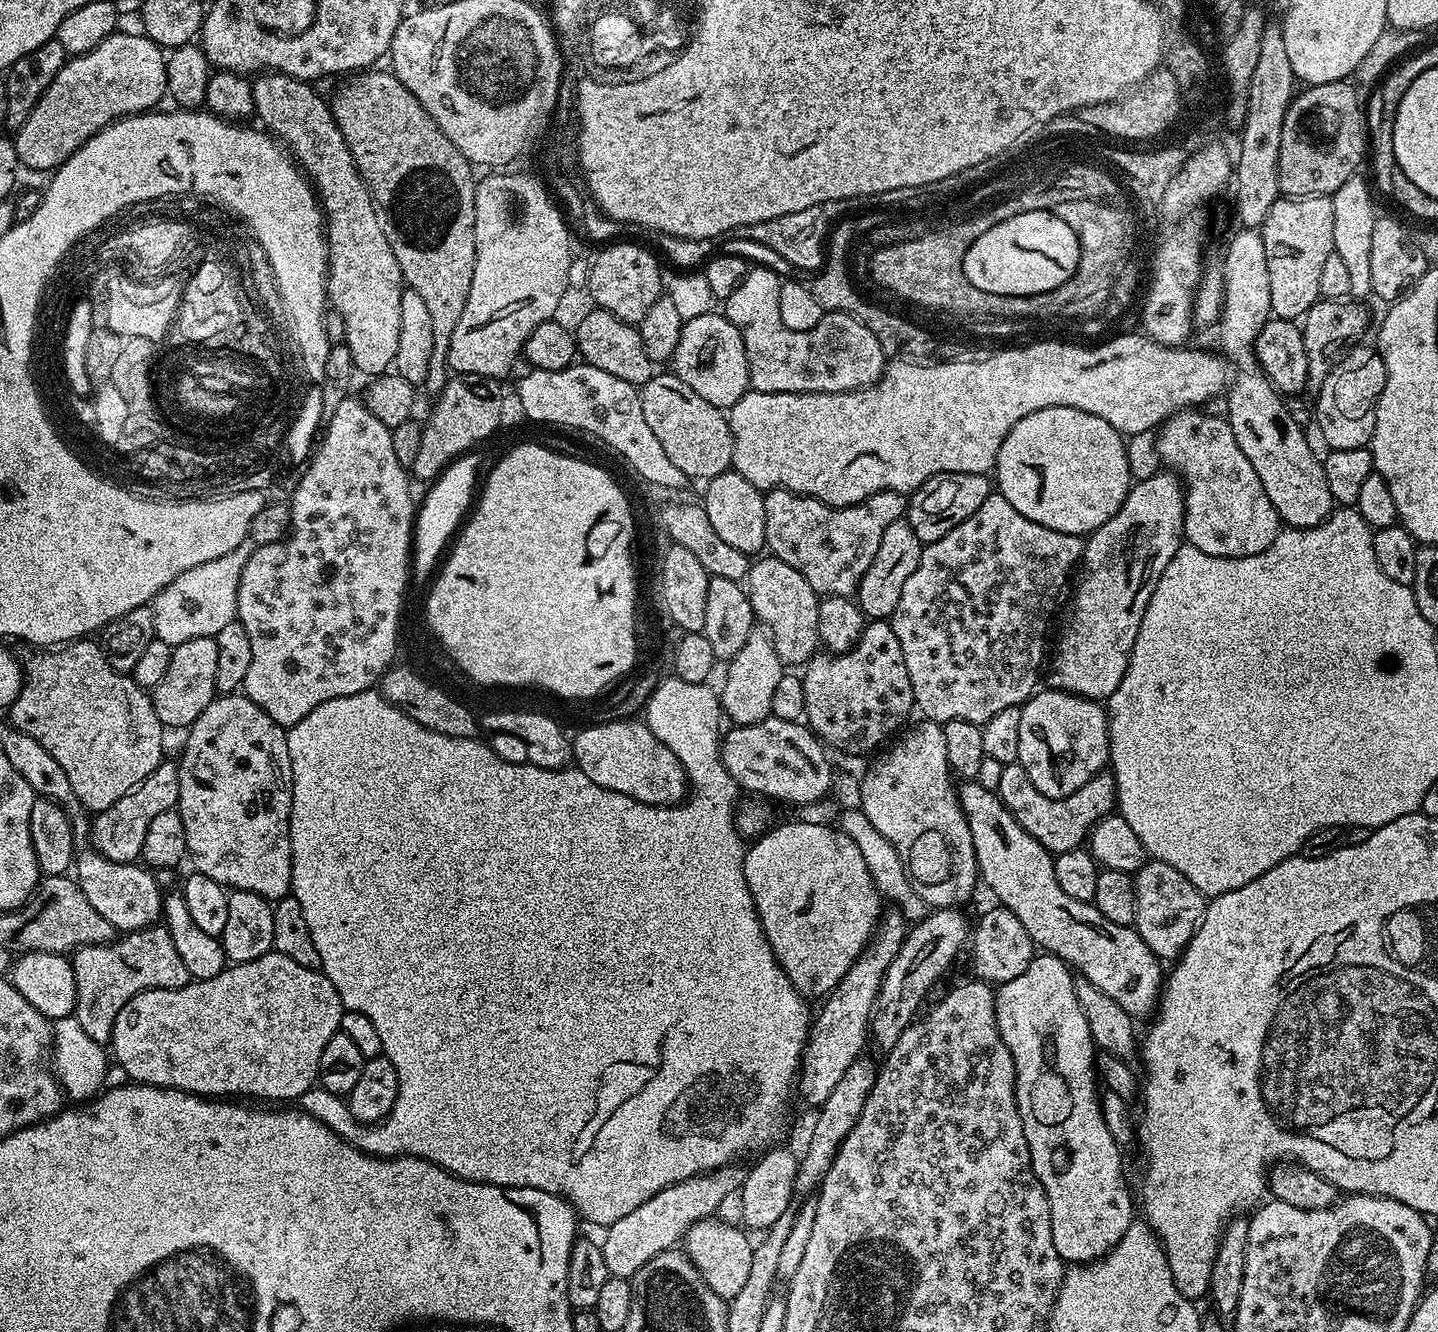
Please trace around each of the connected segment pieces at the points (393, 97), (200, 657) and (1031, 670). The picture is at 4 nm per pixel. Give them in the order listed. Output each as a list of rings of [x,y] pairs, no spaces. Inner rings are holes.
[[[361,70],[349,75],[345,79],[348,81],[330,96],[330,107],[338,130],[342,130],[342,138],[346,138],[356,169],[360,171],[360,176],[372,195],[372,203],[380,213],[380,222],[384,226],[390,250],[394,258],[398,258],[404,283],[414,290],[414,294],[420,295],[422,302],[426,302],[426,310],[430,310],[430,324],[434,326],[434,346],[422,388],[429,392],[429,397],[435,398],[450,379],[450,334],[454,334],[454,326],[458,326],[458,318],[462,318],[462,310],[466,310],[470,282],[474,282],[474,198],[478,180],[477,177],[472,177],[473,165],[460,153],[458,146],[454,146],[454,142],[450,142],[450,138],[442,134],[422,102],[418,102],[418,98],[414,98],[414,94],[410,94],[410,90],[402,86],[396,73],[391,70],[376,71],[380,70]]]
[[[214,636],[190,638],[190,642],[182,642],[172,649],[170,666],[158,682],[158,686],[151,689],[152,705],[165,729],[181,728],[187,730],[193,722],[216,699],[216,675],[218,674],[218,642]]]
[[[993,494],[966,518],[966,522],[958,522],[950,534],[938,538],[938,542],[930,542],[923,545],[918,558],[918,570],[906,578],[906,586],[902,586],[902,598],[898,598],[898,606],[890,617],[890,623],[894,635],[898,638],[898,646],[902,646],[902,658],[906,658],[906,674],[910,674],[910,690],[912,691],[913,705],[921,712],[925,721],[932,721],[944,725],[951,720],[962,722],[974,722],[984,725],[994,714],[1007,708],[1020,708],[1030,696],[1037,691],[1036,683],[1040,680],[1040,663],[1045,663],[1046,648],[1044,652],[1044,639],[1048,636],[1048,623],[1052,620],[1052,611],[1056,608],[1056,599],[1064,587],[1070,584],[1070,577],[1074,569],[1080,563],[1080,556],[1084,553],[1084,540],[1074,534],[1066,534],[1058,530],[1050,530],[1038,522],[1030,522],[1006,498],[999,494]]]

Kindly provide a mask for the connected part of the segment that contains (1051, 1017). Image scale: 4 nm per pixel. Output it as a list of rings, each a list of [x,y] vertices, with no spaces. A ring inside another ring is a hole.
[[[1040,954],[1033,959],[1030,974],[1014,978],[1010,982],[1001,984],[995,989],[998,1030],[1000,1031],[1002,1042],[1006,1042],[1006,1046],[1014,1058],[1014,1070],[1016,1071],[1016,1105],[1022,1118],[1024,1137],[1026,1138],[1028,1149],[1032,1155],[1032,1169],[1038,1178],[1038,1182],[1042,1182],[1042,1186],[1046,1190],[1046,1198],[1050,1206],[1050,1218],[1052,1219],[1054,1250],[1058,1250],[1061,1260],[1072,1266],[1077,1264],[1090,1264],[1093,1260],[1102,1259],[1111,1248],[1118,1246],[1122,1234],[1126,1234],[1128,1227],[1134,1223],[1134,1216],[1132,1216],[1134,1192],[1133,1189],[1132,1192],[1128,1189],[1128,1184],[1124,1181],[1124,1160],[1120,1157],[1123,1156],[1122,1150],[1114,1142],[1114,1138],[1108,1129],[1108,1124],[1104,1121],[1101,1093],[1099,1091],[1096,1093],[1096,1084],[1098,1088],[1098,1065],[1096,1063],[1098,1049],[1096,1045],[1092,1043],[1090,1026],[1086,1026],[1086,1014],[1082,1014],[1082,1006],[1078,1006],[1078,998],[1074,994],[1075,985],[1076,980],[1074,979],[1073,973],[1063,960],[1060,960],[1056,956]]]

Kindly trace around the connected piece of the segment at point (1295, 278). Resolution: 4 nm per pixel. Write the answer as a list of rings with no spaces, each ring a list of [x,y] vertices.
[[[1331,196],[1278,198],[1258,229],[1266,246],[1266,270],[1270,274],[1272,316],[1299,321],[1321,299],[1318,281],[1322,265],[1334,246],[1334,206]]]

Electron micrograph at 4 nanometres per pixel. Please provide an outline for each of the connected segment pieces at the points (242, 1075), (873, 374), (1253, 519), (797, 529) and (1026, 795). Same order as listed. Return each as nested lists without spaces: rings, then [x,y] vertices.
[[[273,950],[250,962],[229,963],[222,970],[222,974],[218,974],[214,978],[192,980],[181,988],[155,988],[134,994],[134,998],[130,998],[130,1002],[126,1002],[126,1006],[122,1006],[122,1010],[118,1010],[118,1018],[114,1018],[110,1052],[115,1063],[117,1060],[121,1070],[128,1075],[125,1077],[138,1084],[152,1084],[156,1088],[173,1088],[205,1098],[257,1096],[260,1099],[257,1101],[260,1102],[296,1100],[299,1096],[306,1095],[311,1090],[312,1084],[314,1088],[317,1083],[322,1062],[322,1050],[326,1050],[326,1042],[330,1042],[330,1038],[334,1038],[334,1034],[340,1031],[340,1023],[345,1011],[344,1004],[338,998],[338,990],[334,990],[334,982],[330,982],[330,978],[326,978],[323,972],[306,966],[298,966],[298,962],[286,958],[286,954]]]
[[[752,266],[738,290],[734,290],[734,294],[722,302],[722,314],[736,327],[738,334],[742,334],[751,391],[852,392],[855,388],[867,388],[868,385],[875,384],[886,367],[886,353],[876,335],[849,312],[825,312],[814,330],[786,330],[786,325],[778,314],[778,290],[781,283],[782,276],[774,269]]]
[[[1199,407],[1185,408],[1183,412],[1175,412],[1169,416],[1158,428],[1160,437],[1156,440],[1156,452],[1160,455],[1160,460],[1165,469],[1171,470],[1175,475],[1179,476],[1184,489],[1184,534],[1183,539],[1188,540],[1193,549],[1197,552],[1205,552],[1211,556],[1249,556],[1250,554],[1262,554],[1262,550],[1266,550],[1266,546],[1270,546],[1274,542],[1274,538],[1282,530],[1282,521],[1280,515],[1274,510],[1274,502],[1270,502],[1270,498],[1266,494],[1266,490],[1262,486],[1262,478],[1258,478],[1258,474],[1254,474],[1254,466],[1250,466],[1250,458],[1246,458],[1246,454],[1242,454],[1242,446],[1238,446],[1238,438],[1234,438],[1234,430],[1229,426],[1227,419],[1223,415],[1207,416],[1204,410]]]
[[[785,488],[764,492],[766,502],[766,548],[786,566],[794,566],[816,595],[855,597],[862,574],[870,570],[882,534],[890,522],[901,519],[906,500],[899,492],[879,492],[860,504],[835,508],[814,496],[803,496]]]
[[[1020,763],[1005,764],[999,769],[1000,777],[994,783],[1000,801],[1014,814],[1026,834],[1038,838],[1050,853],[1065,852],[1081,847],[1087,841],[1095,824],[1113,811],[1116,802],[1116,781],[1111,771],[1099,772],[1086,786],[1074,790],[1061,800],[1042,794],[1028,780],[1026,770]]]

